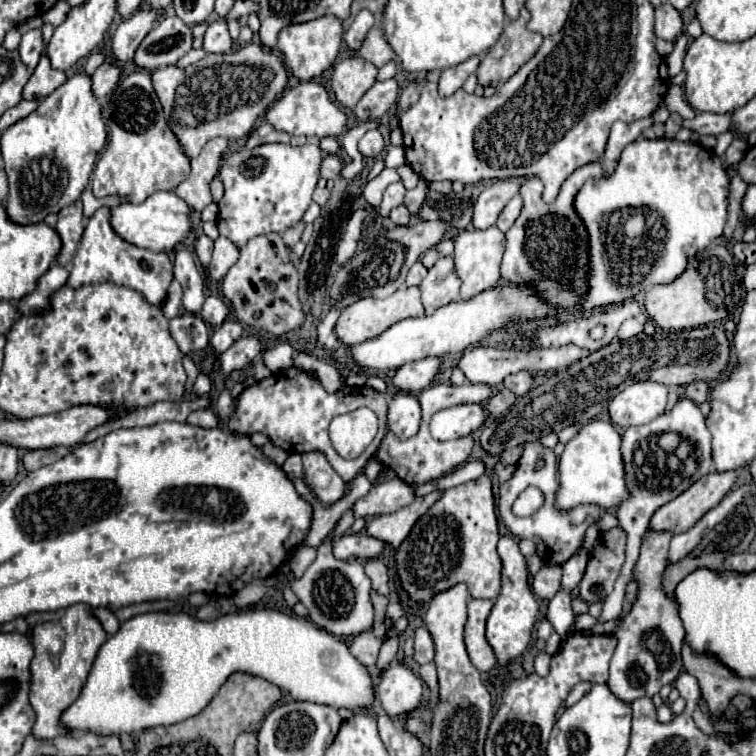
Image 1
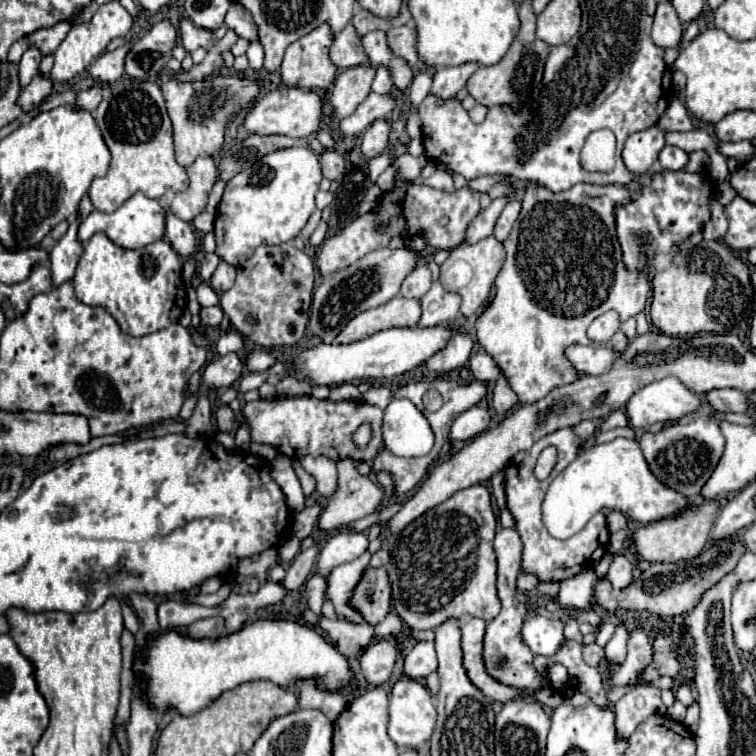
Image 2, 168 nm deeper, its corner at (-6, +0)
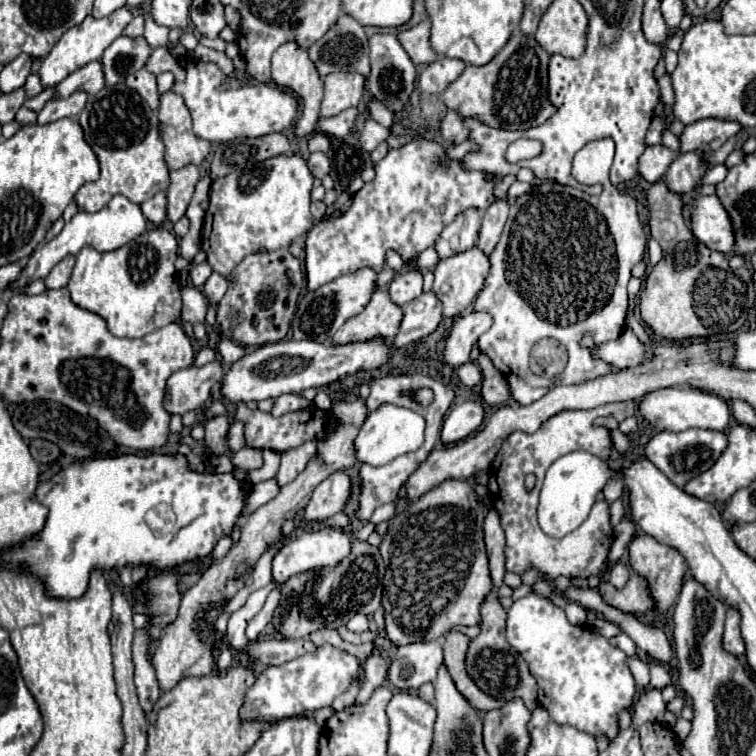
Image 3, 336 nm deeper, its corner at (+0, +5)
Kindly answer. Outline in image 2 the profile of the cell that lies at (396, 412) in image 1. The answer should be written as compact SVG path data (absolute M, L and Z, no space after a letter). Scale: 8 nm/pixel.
M392 399L384 413L384 447L400 457L428 455L434 445L424 413L410 399Z

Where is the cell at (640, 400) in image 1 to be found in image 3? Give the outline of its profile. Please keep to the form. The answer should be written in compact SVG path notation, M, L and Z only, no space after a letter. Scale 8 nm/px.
M664 388L658 392L650 392L640 402L640 414L656 428L668 432L682 432L688 428L716 430L724 432L730 426L730 406L720 396L696 390L696 388Z

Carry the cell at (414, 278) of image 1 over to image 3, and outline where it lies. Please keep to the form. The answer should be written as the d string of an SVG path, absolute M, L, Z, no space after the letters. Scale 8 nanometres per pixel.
M410 268L406 272L396 274L388 286L388 294L390 294L390 300L398 306L404 306L410 300L418 298L422 294L422 272L416 268Z

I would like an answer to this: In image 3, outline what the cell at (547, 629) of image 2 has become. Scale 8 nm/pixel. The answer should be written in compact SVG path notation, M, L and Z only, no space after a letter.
M528 594L506 610L506 638L512 648L516 648L530 666L532 676L538 682L538 704L550 714L550 720L560 726L574 726L594 738L606 736L614 740L618 736L618 714L630 710L636 702L636 680L626 664L626 654L612 646L608 638L592 632L588 626L574 626L568 622L562 608L558 608L550 598Z

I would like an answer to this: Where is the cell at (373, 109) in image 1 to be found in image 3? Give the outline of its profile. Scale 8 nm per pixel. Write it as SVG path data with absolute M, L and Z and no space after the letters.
M348 108L346 112L340 112L336 116L330 116L330 118L320 118L318 120L318 130L324 132L324 134L330 134L330 136L336 136L336 138L342 138L350 132L354 120L356 120L356 114L358 110L356 108Z

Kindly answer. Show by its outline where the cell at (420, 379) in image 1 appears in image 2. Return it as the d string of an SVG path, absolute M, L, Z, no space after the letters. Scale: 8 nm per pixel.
M458 333L452 337L452 341L448 341L448 345L436 353L434 357L428 359L426 369L428 371L436 371L436 373L448 373L452 369L460 369L466 365L470 351L472 351L472 339L470 335Z

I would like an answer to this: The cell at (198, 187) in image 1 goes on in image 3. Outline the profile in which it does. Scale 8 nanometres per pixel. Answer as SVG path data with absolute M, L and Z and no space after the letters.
M186 166L180 170L170 172L170 186L168 186L168 220L170 224L178 222L190 204L190 198L194 194L194 186L200 180L200 168L198 166Z

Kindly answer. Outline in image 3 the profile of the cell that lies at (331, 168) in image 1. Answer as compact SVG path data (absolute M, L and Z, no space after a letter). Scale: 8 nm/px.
M314 152L308 156L308 168L314 178L324 178L330 172L330 158L322 152Z

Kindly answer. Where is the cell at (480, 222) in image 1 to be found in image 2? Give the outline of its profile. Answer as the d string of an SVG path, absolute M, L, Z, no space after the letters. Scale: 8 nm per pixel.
M502 195L502 197L494 199L492 205L490 205L486 211L478 213L478 217L474 219L474 223L468 227L466 243L476 243L476 241L492 235L494 225L496 225L496 219L498 219L498 215L502 213L502 209L504 209L504 205L506 205L508 201L510 201L508 195Z

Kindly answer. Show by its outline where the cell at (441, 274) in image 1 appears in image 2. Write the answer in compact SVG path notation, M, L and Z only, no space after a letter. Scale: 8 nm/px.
M440 281L432 283L432 289L420 299L422 303L422 327L432 327L440 323L450 323L456 319L460 311L460 295L450 293L442 287Z

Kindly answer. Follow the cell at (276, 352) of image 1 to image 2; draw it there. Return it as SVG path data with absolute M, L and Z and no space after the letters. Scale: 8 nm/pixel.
M252 351L246 359L246 367L250 371L266 371L276 363L276 357L270 351Z

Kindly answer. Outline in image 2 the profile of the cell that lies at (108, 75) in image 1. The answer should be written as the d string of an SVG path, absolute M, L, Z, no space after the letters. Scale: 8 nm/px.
M94 85L90 89L80 91L80 95L76 99L76 105L80 105L82 109L88 109L88 111L94 111L102 101L102 91L104 91L102 85Z

